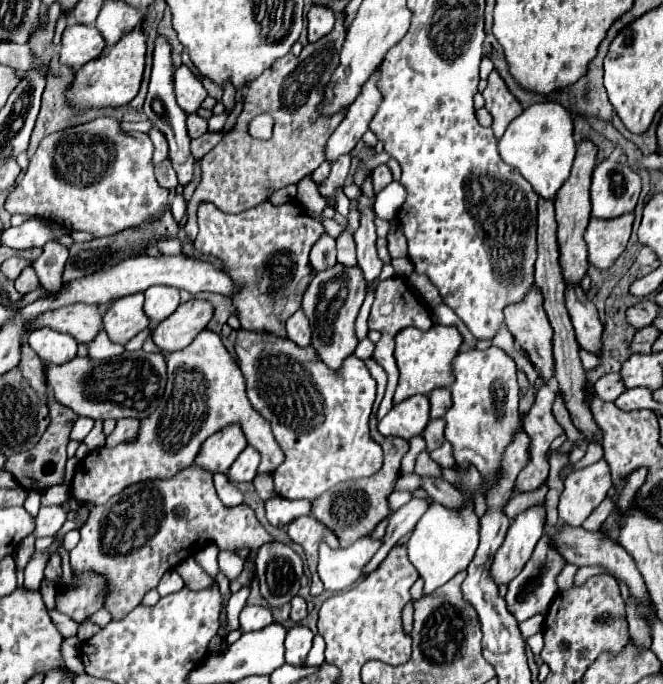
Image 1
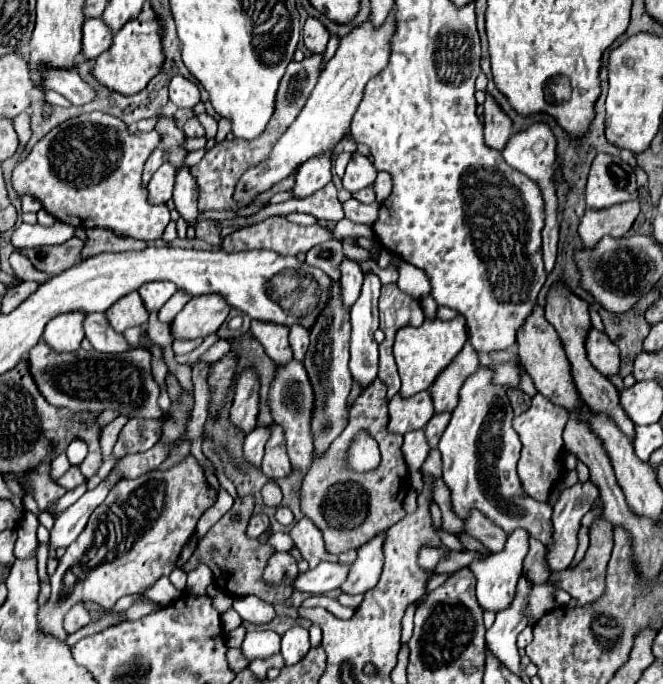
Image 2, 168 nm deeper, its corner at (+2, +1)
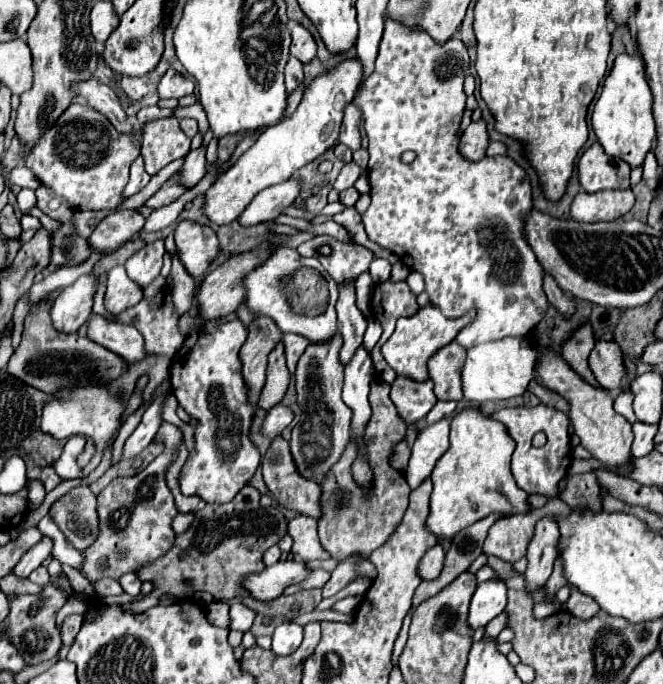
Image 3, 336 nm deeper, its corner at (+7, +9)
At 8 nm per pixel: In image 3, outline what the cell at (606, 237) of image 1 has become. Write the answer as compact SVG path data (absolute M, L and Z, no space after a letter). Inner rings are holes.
M631 188L627 190L603 190L603 192L579 192L571 204L571 216L575 222L611 222L629 212L635 204Z

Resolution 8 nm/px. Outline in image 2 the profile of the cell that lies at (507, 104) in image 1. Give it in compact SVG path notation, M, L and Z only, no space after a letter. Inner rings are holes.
M486 94L484 102L484 140L490 148L502 150L512 134L512 120L510 116L502 110L502 106Z

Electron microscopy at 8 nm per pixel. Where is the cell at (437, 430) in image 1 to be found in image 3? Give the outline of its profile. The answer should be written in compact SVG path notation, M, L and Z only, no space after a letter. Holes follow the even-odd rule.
M437 402L433 408L431 408L431 412L425 416L425 424L435 424L437 420L441 420L441 418L447 418L453 410L455 410L455 402Z

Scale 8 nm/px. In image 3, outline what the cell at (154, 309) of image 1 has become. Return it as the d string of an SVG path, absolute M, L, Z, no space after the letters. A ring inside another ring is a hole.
M163 240L149 242L125 262L127 274L133 282L137 282L141 286L147 286L153 278L159 276L161 266L163 266L163 254L165 254L163 244L165 244Z

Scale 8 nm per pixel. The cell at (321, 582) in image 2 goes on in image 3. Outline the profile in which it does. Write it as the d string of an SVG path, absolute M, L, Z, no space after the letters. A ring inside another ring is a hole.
M279 560L277 564L263 568L261 572L253 572L241 580L243 588L251 598L267 604L283 594L287 586L299 584L307 576L307 568L303 562L295 560Z

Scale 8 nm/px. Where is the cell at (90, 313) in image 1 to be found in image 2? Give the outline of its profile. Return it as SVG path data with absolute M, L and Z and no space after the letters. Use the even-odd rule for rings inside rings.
M100 312L86 314L84 318L84 334L94 346L94 350L100 352L124 352L128 350L128 344L122 334L116 334L112 326L108 324L106 316Z

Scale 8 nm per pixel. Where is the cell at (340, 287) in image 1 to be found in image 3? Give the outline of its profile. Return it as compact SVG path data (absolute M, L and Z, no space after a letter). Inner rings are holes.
M337 334L329 344L309 344L297 364L297 402L301 406L299 424L293 426L291 432L291 454L299 474L307 480L315 480L321 484L331 470L331 466L343 454L351 440L351 410L341 400L343 388L343 366L339 362L341 336Z

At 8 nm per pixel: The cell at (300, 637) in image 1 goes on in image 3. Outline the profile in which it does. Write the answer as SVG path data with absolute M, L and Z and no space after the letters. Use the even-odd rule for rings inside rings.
M283 622L275 628L273 632L273 644L271 644L271 650L279 656L283 654L291 654L299 648L301 640L303 640L303 626L295 624L295 622Z

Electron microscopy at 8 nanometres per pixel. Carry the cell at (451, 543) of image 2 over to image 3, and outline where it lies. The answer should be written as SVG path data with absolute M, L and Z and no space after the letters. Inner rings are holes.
M491 580L485 584L479 584L469 606L469 628L477 630L487 626L495 616L503 612L507 604L507 586L503 582Z

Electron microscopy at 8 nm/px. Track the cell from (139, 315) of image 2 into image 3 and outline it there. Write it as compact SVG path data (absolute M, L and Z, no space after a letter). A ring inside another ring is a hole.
M115 266L109 272L107 282L107 294L105 294L105 308L109 314L119 314L131 306L135 306L143 298L143 288L135 284L127 272L125 266Z

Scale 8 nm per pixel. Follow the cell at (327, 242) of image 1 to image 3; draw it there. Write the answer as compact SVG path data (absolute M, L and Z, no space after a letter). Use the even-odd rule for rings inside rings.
M315 236L309 242L301 244L297 248L301 256L313 256L319 258L319 262L325 266L329 276L337 284L345 284L351 280L357 280L359 274L369 270L369 264L373 260L373 252L359 244L347 244L333 236Z

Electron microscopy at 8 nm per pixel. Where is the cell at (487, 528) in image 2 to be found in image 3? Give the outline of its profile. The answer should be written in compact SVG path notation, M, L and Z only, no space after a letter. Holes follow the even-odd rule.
M551 498L543 508L497 520L489 528L483 552L497 556L511 564L521 560L533 538L533 528L537 524L537 520L541 520L543 516L555 516L555 512L559 516L568 516L571 508L563 500Z

